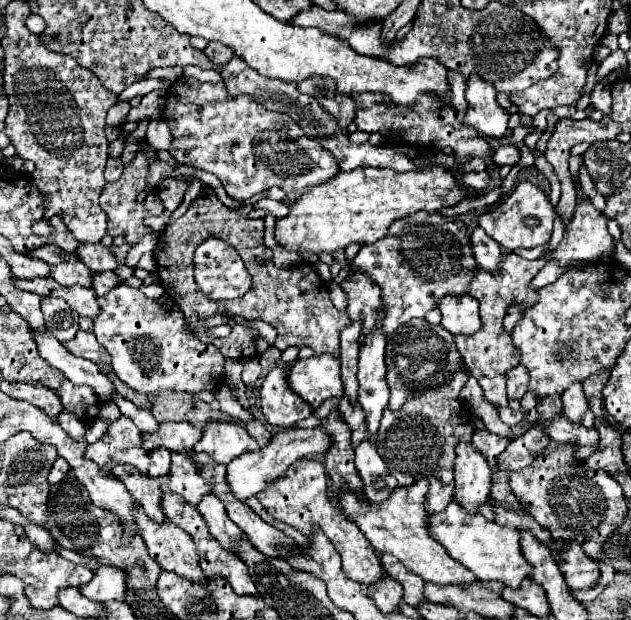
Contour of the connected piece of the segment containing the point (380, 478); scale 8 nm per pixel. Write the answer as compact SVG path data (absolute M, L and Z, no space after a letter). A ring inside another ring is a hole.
M361 442L355 450L355 468L363 480L365 496L371 502L385 500L391 492L391 488L397 486L397 480L387 472L383 458L377 454L377 448L373 442Z

